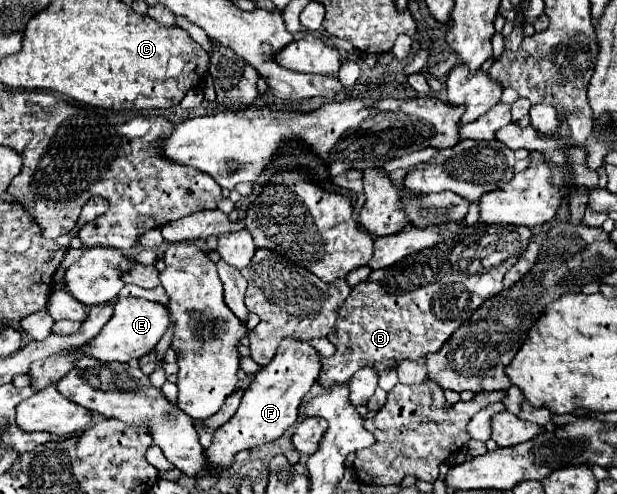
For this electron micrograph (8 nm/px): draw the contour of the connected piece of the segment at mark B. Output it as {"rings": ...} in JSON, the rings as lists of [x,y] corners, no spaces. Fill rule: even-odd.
{"rings":[[[474,223],[470,227],[466,225],[462,235],[454,235],[454,239],[438,243],[438,247],[408,255],[388,269],[372,271],[368,281],[356,285],[340,307],[334,331],[328,335],[338,351],[332,357],[320,357],[320,383],[326,389],[336,383],[348,383],[352,375],[366,365],[380,373],[398,367],[404,359],[424,363],[426,355],[440,351],[442,343],[446,343],[486,299],[502,291],[502,277],[522,257],[530,237],[528,227]],[[454,245],[464,245],[464,251],[456,249],[456,267],[450,263]],[[434,255],[440,261],[436,275]]]}

